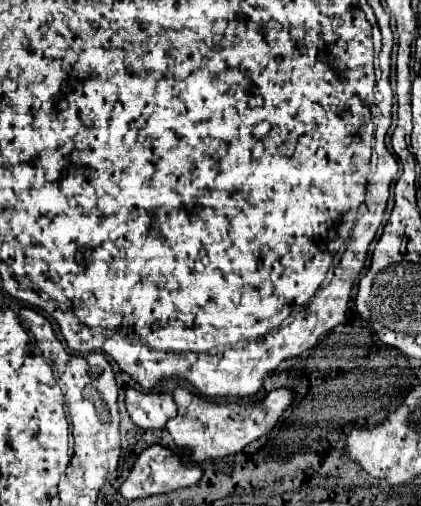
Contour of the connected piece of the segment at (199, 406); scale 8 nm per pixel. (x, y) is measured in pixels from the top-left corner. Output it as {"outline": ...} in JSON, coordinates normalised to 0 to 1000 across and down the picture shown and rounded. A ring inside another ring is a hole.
{"outline":[[[423,763],[413,771],[413,791],[423,798],[423,822],[399,830],[394,846],[409,858],[418,881],[456,889],[456,913],[532,905],[532,901],[570,893],[594,874],[646,854],[646,846],[660,838],[675,810],[689,806],[698,787],[703,787],[698,767],[656,767],[656,771],[637,775],[627,789],[610,791],[610,796],[537,794],[537,798],[518,798],[504,791],[489,791],[447,767]]]}

